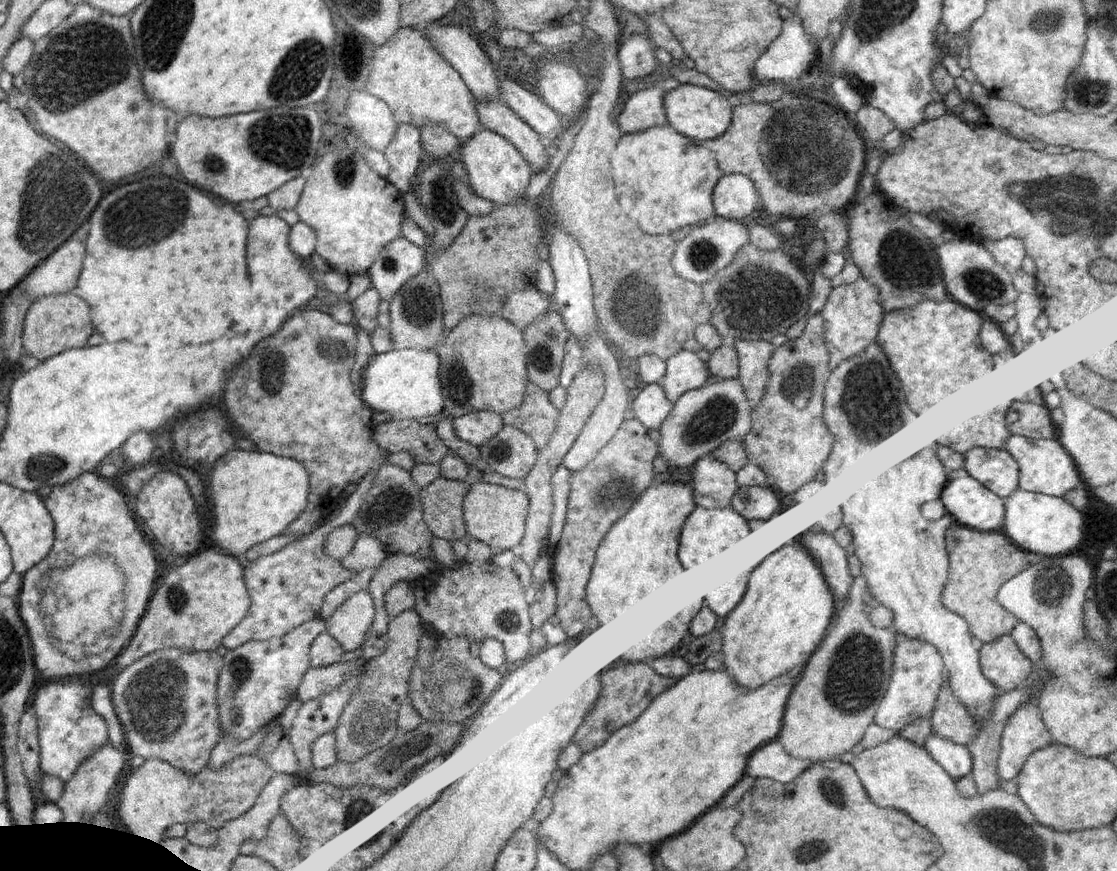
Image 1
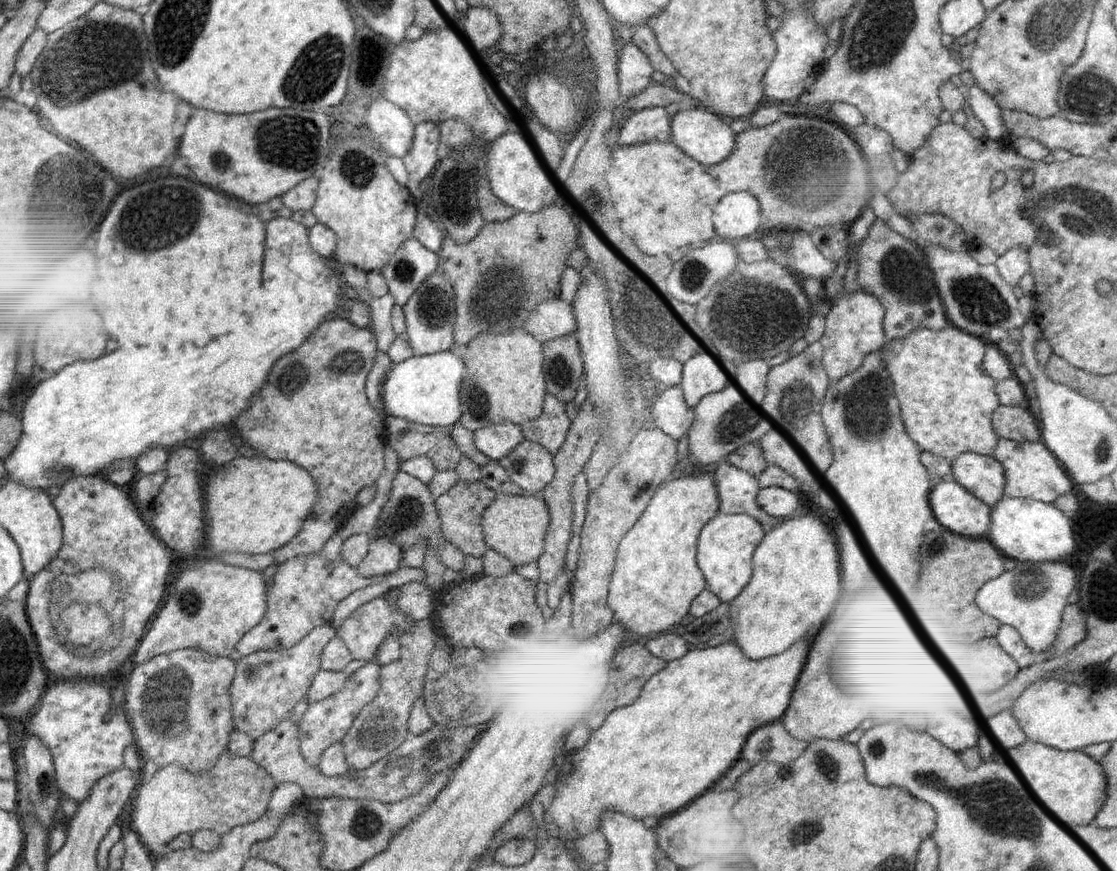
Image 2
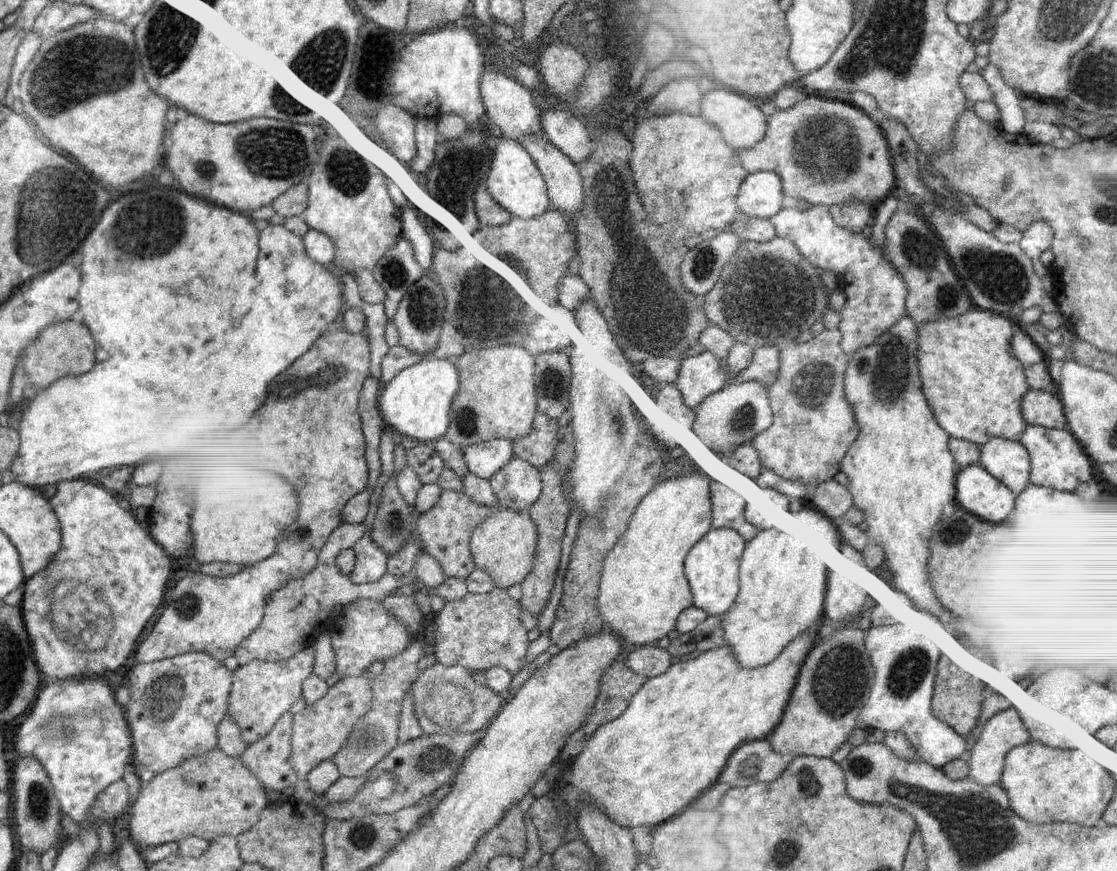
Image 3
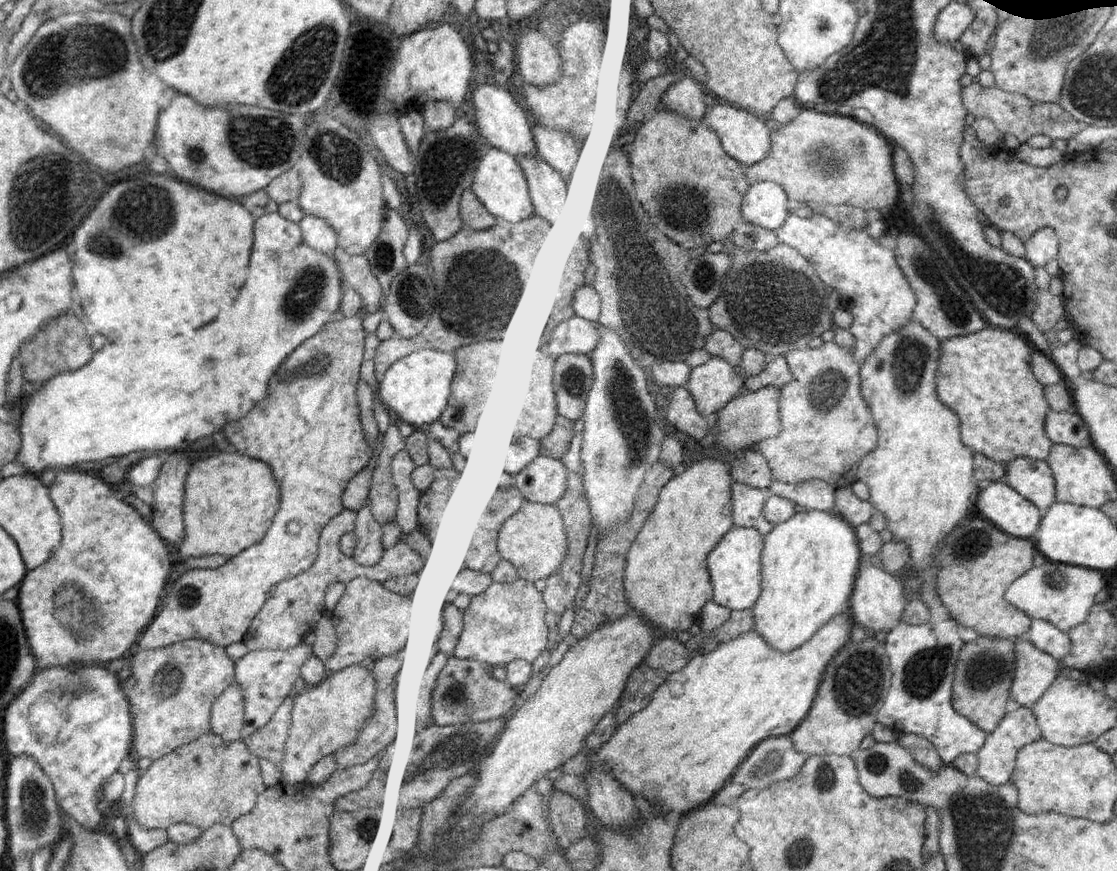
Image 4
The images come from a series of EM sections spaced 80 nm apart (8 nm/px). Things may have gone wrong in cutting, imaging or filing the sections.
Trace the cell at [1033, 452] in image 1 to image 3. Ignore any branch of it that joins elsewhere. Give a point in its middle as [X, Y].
[1057, 461]

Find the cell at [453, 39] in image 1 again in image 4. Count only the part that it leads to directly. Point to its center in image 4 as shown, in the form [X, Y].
[494, 109]

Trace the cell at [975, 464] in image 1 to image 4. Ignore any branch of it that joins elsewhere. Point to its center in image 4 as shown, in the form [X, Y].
[1033, 479]

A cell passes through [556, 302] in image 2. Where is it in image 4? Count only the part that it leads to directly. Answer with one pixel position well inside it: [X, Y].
[577, 336]

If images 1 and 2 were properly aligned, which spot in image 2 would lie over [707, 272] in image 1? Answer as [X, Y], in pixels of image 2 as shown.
[706, 292]

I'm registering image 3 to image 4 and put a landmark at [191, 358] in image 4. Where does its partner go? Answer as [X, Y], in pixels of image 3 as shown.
[197, 368]

